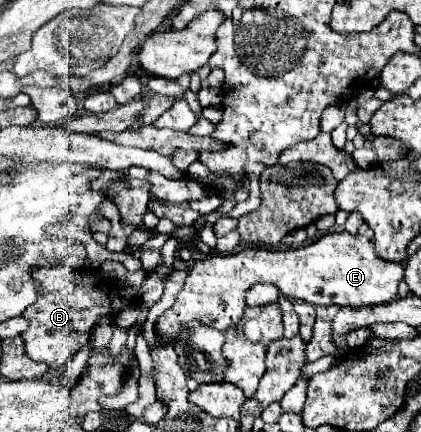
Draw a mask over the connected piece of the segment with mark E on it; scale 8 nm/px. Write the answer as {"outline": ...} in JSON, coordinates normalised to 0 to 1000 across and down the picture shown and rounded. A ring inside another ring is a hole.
{"outline":[[[796,535],[777,539],[748,563],[715,572],[715,576],[682,576],[682,581],[639,581],[639,576],[577,576],[558,590],[506,590],[482,604],[463,604],[463,618],[444,637],[444,655],[435,660],[420,701],[397,715],[378,734],[378,771],[387,789],[411,794],[420,771],[430,771],[435,748],[477,743],[487,752],[506,752],[525,766],[539,766],[544,757],[563,752],[563,743],[577,734],[582,715],[582,678],[610,660],[610,655],[644,655],[653,660],[672,683],[701,697],[729,697],[743,706],[805,706],[805,711],[848,711],[848,706],[900,706],[933,697],[943,688],[943,660],[957,650],[957,609],[933,609],[905,600],[891,576],[886,558],[867,544],[834,544],[824,535]]]}

